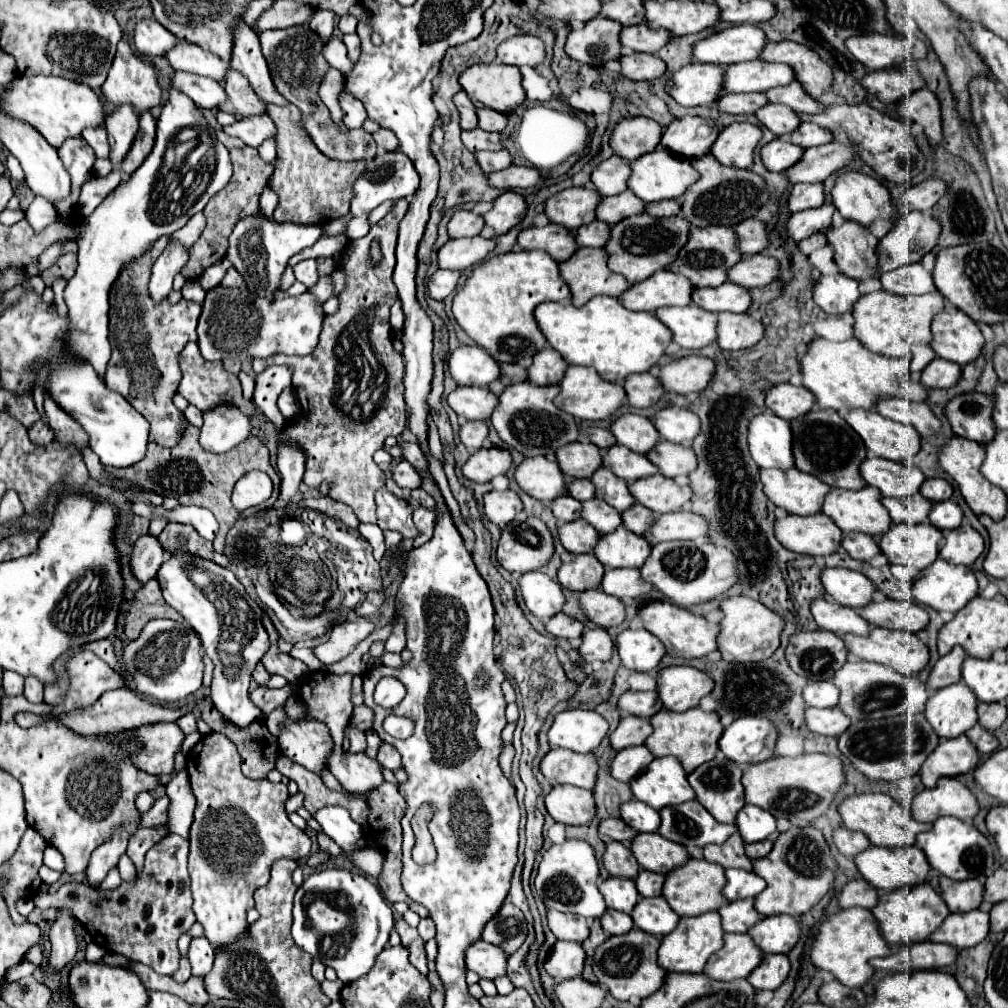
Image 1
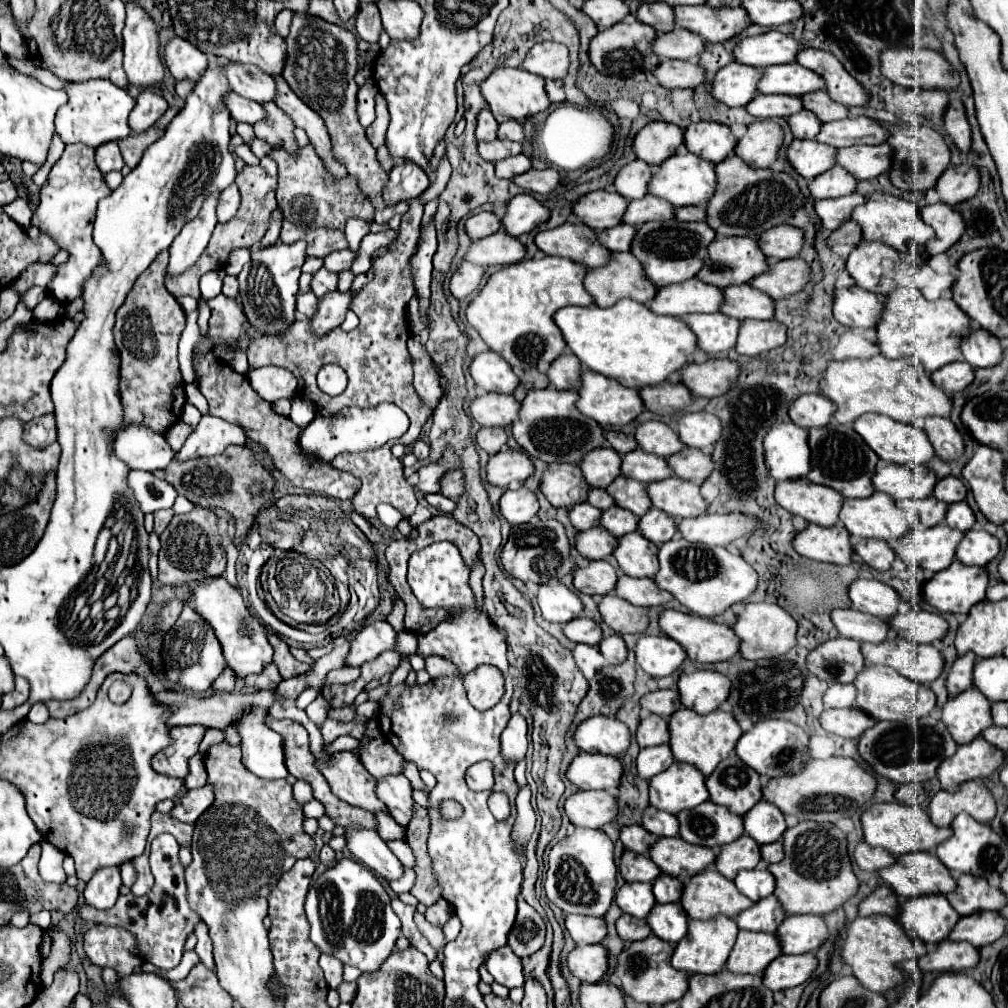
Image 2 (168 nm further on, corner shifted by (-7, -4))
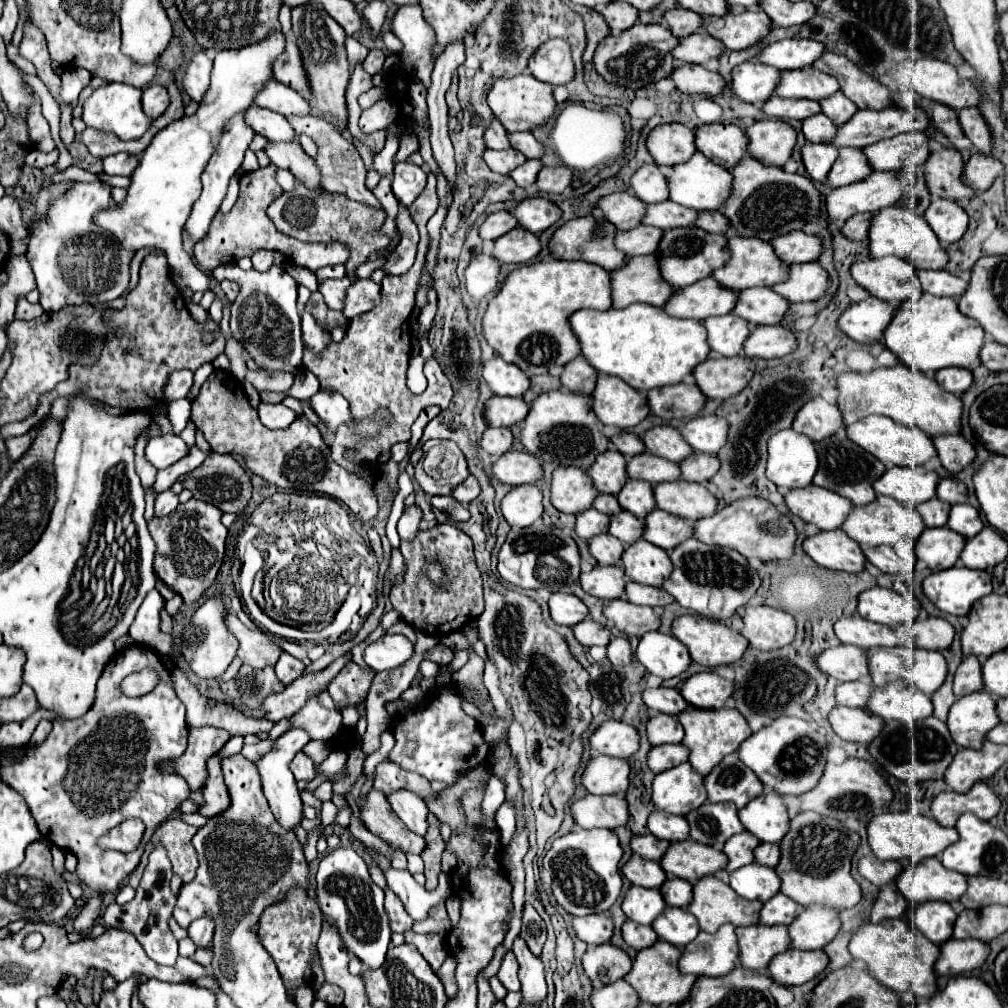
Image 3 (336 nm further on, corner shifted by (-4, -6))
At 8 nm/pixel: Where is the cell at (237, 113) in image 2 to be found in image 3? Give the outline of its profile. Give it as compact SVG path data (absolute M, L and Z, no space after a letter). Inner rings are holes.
M249 106L245 112L245 122L251 124L251 128L259 134L263 134L267 140L291 140L295 136L291 124L283 114L277 114L267 108Z

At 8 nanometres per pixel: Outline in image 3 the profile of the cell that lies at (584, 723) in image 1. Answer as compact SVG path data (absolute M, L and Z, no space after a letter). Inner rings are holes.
M607 720L589 736L589 746L605 756L629 758L639 750L639 734L621 720Z

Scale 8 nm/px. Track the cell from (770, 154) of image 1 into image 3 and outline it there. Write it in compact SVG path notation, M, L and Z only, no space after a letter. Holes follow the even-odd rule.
M807 142L801 148L801 158L803 158L803 164L807 168L809 178L823 182L823 180L827 180L827 172L831 170L831 166L837 158L837 148L833 144Z

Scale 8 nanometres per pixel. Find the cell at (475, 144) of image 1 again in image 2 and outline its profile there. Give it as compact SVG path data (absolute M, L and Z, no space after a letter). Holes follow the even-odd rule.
M510 140L478 142L478 150L480 150L480 156L482 156L486 162L498 162L498 160L504 160L504 158L508 158L508 156L522 154L522 144L510 142Z

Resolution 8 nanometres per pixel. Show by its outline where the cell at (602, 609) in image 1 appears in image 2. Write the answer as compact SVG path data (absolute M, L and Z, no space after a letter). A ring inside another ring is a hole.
M606 594L600 602L602 620L618 634L642 634L648 628L648 612L616 594Z

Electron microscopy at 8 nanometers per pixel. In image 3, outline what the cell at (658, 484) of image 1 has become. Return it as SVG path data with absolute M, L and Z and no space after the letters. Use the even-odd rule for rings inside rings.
M661 482L653 488L653 496L659 510L685 520L699 520L711 516L717 510L717 498L703 484L695 482Z

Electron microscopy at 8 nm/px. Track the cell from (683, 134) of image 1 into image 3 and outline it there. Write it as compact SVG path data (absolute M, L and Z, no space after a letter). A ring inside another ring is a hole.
M703 124L695 128L695 146L709 160L723 168L733 168L747 154L747 138L735 124Z

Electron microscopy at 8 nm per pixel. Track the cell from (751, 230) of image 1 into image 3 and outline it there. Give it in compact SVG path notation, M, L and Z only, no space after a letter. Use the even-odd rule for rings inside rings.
M801 230L777 236L773 242L773 250L785 264L795 262L813 262L821 254L821 240L817 236L807 236Z

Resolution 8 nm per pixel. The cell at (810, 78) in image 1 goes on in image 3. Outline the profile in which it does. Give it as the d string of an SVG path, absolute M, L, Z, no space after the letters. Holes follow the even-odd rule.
M825 52L813 62L813 68L837 78L841 92L859 110L883 110L891 104L891 92L877 80L871 80L871 76L863 76L863 72L859 72L859 68L855 68L855 64L841 54Z

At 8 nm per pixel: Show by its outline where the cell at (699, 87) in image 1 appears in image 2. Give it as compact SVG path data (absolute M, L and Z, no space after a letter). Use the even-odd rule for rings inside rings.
M732 62L722 70L718 70L712 84L712 94L718 102L730 108L746 106L756 96L756 86L760 76L762 76L762 70L740 62Z

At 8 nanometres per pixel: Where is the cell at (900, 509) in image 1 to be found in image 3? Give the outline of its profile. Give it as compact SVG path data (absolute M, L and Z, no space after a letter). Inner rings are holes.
M939 498L927 500L923 504L917 506L919 514L923 516L923 522L927 528L935 528L935 526L945 526L947 524L947 516L949 516L949 508L945 502L941 502Z

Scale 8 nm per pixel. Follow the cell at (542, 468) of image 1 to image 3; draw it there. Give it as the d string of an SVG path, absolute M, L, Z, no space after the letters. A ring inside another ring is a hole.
M567 466L567 468L557 468L553 472L553 480L551 480L551 504L565 514L577 514L581 510L591 508L591 500L595 500L599 492L595 490L595 486L591 484L591 478L577 466Z

